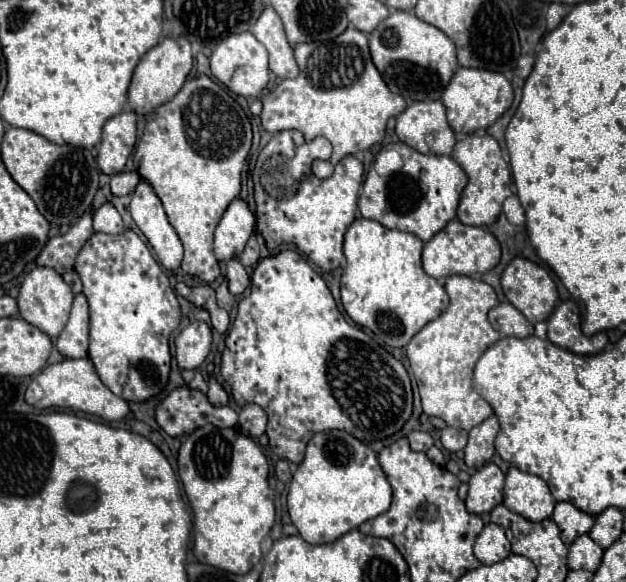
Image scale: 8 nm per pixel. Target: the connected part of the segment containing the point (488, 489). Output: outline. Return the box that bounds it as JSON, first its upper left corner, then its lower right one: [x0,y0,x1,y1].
[467,462,505,514]

